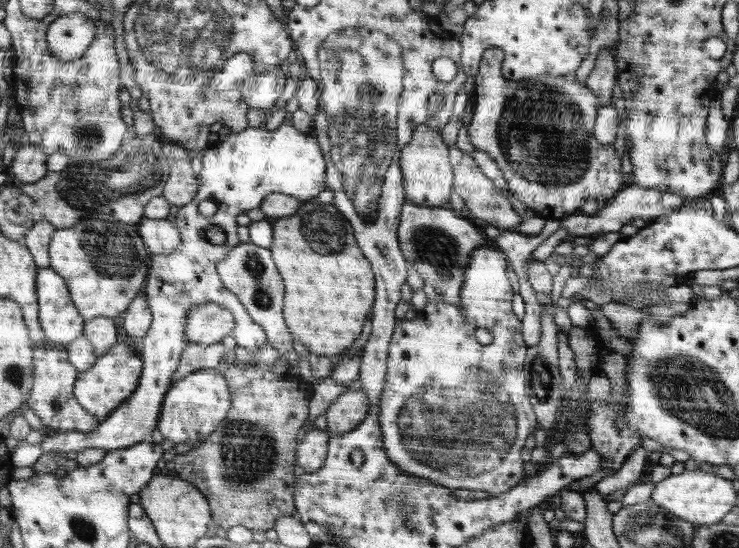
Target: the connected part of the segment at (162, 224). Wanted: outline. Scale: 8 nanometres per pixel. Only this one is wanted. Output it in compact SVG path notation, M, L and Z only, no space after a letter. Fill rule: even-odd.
M146 217L141 222L140 232L149 251L154 254L170 254L182 242L178 227L167 219L152 220Z

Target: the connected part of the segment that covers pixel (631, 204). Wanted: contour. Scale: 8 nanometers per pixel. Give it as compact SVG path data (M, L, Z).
M629 183L625 189L622 189L622 192L618 192L616 196L607 200L601 211L598 210L594 215L586 215L586 213L578 211L566 215L558 220L559 228L564 228L568 232L567 240L573 240L579 236L589 237L594 234L603 235L607 232L618 232L624 224L647 223L660 216L670 214L674 208L684 204L684 199L684 197L678 196L678 193L662 192L656 188L642 188L642 186Z

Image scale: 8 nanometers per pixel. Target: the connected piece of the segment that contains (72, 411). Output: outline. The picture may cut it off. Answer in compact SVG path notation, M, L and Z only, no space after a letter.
M48 344L36 347L34 350L35 363L35 386L33 387L28 405L43 421L56 432L94 432L101 428L103 423L96 414L90 413L76 399L75 387L80 377L78 368L71 362L68 348L58 348Z

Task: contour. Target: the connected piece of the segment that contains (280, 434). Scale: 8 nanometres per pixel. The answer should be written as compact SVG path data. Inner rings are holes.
M252 362L249 363L249 365L250 366L245 366L241 363L235 363L230 365L224 374L226 383L228 383L232 406L232 410L226 414L226 418L218 424L216 430L214 430L205 441L198 445L196 449L191 449L186 453L177 455L173 460L176 464L174 474L178 475L181 480L193 484L204 495L204 498L206 498L208 504L210 504L210 510L212 510L212 520L222 526L226 531L234 525L246 526L246 528L252 531L267 531L275 527L274 522L277 522L278 519L284 516L290 516L290 514L294 512L294 498L292 498L292 494L296 494L294 492L294 480L296 480L296 476L294 476L294 468L290 468L290 466L294 466L296 438L298 438L300 428L304 426L304 420L308 418L308 404L310 404L310 396L313 396L312 385L307 381L300 382L300 380L298 380L298 382L296 382L284 380L277 378L272 370L265 371L264 369L259 369L254 366Z

